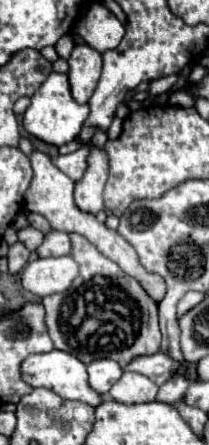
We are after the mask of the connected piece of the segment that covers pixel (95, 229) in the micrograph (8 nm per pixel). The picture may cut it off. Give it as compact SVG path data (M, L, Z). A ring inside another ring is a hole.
M33 151L33 153L29 155L29 159L31 159L31 167L33 167L33 179L31 179L29 189L25 191L25 197L23 197L27 211L41 213L41 215L49 221L49 225L51 225L53 229L67 231L67 233L79 233L79 235L83 235L85 239L89 239L105 257L109 257L111 261L115 261L127 275L135 277L135 279L141 283L141 287L149 293L149 297L159 303L159 301L165 297L165 281L163 281L163 277L159 277L157 273L149 273L149 271L141 265L139 255L137 255L137 251L131 247L131 243L125 241L117 231L111 231L105 223L99 223L93 213L85 213L85 211L81 211L81 209L75 205L75 201L73 201L73 187L75 187L73 179L67 177L63 171L59 171L59 169L49 161L49 157L47 157L45 153Z

